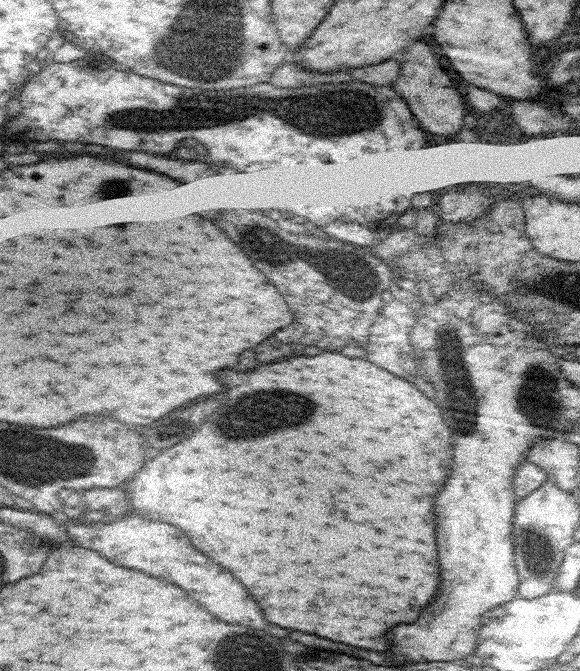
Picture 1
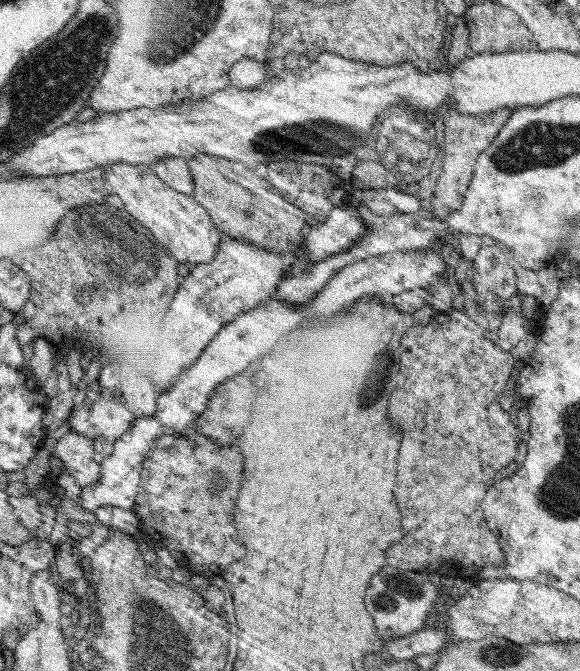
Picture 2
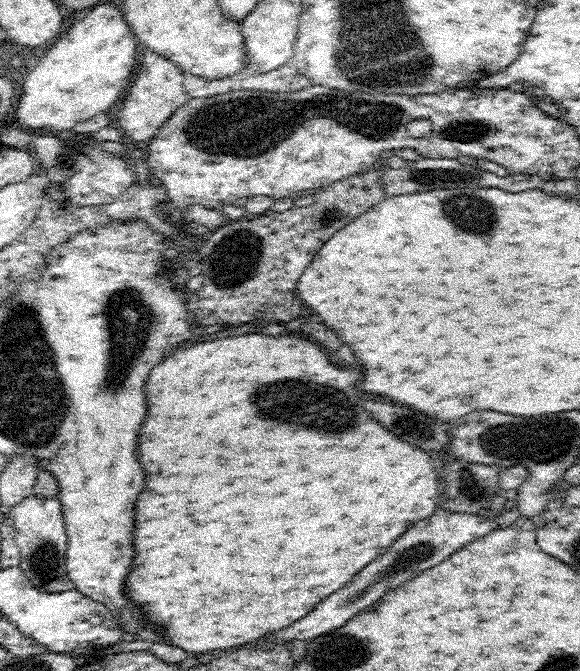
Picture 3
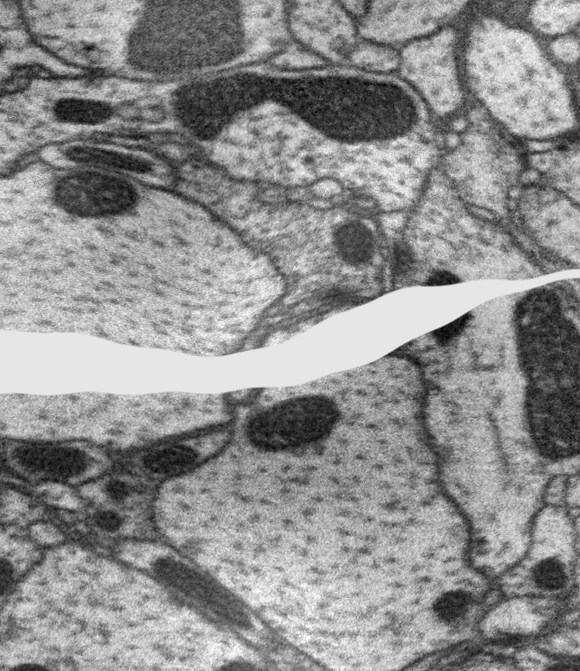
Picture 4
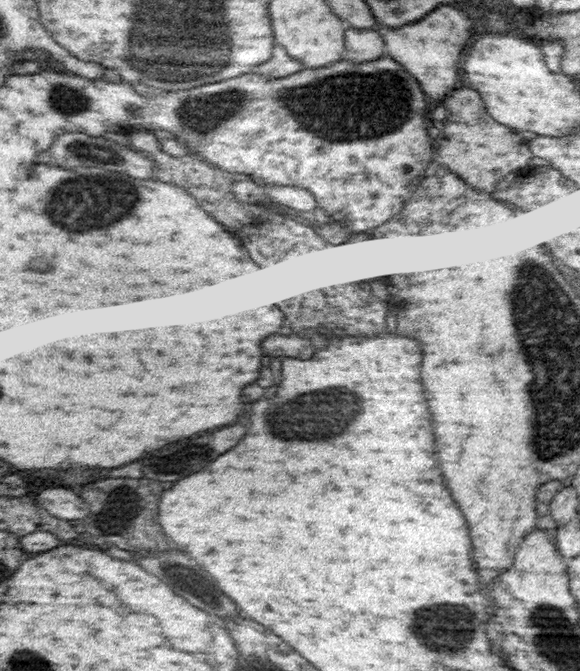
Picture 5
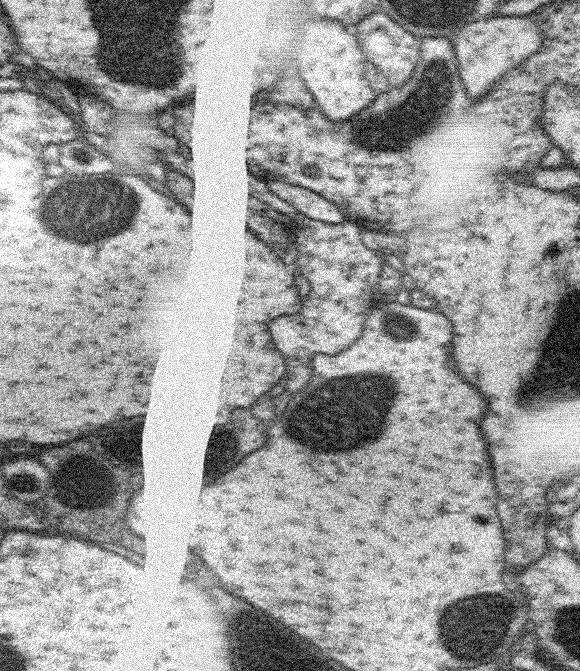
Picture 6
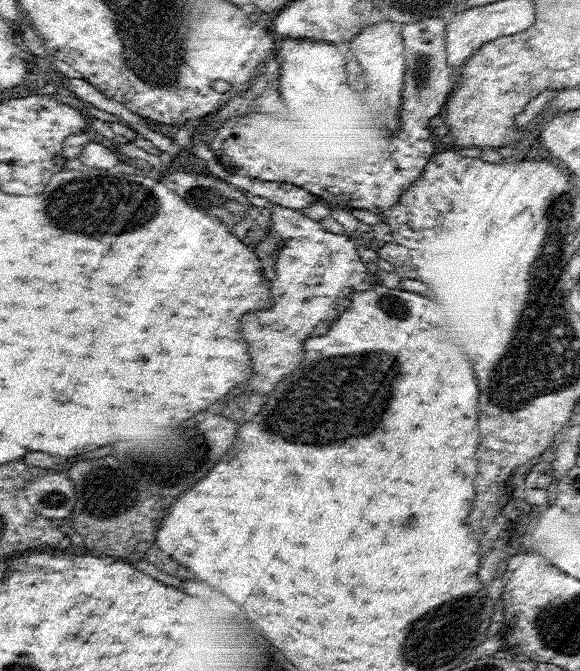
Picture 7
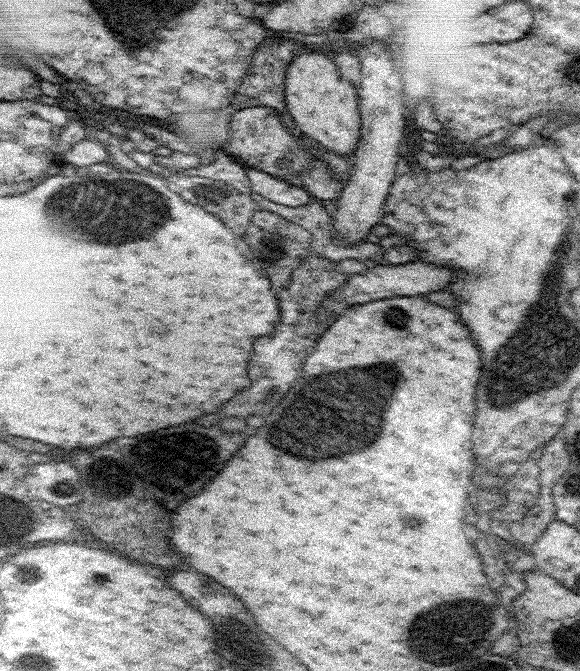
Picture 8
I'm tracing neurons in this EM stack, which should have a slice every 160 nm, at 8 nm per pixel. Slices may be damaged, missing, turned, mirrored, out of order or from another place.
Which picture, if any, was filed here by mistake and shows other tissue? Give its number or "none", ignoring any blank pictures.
2

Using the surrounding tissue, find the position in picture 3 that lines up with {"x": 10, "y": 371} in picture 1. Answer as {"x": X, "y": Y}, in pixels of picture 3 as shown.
{"x": 565, "y": 357}

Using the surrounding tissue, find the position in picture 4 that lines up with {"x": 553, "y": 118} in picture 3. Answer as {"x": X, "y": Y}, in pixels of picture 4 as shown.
{"x": 5, "y": 96}

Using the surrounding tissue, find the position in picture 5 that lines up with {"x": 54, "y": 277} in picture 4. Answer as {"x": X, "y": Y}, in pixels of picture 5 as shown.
{"x": 59, "y": 307}

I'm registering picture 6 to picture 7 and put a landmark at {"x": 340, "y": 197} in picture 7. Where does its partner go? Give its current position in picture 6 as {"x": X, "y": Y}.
{"x": 361, "y": 207}

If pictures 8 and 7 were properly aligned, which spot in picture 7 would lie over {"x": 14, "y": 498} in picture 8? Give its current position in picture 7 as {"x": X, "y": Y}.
{"x": 10, "y": 509}

